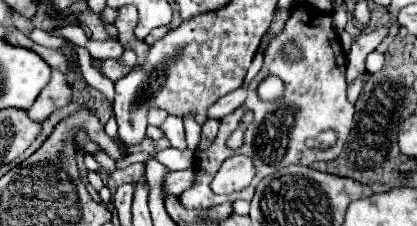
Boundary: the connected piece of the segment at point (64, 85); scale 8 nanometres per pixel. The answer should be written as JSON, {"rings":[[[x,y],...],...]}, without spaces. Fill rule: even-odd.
{"rings":[[[52,69],[52,77],[48,85],[40,91],[40,97],[36,97],[36,101],[32,103],[32,109],[28,109],[28,115],[34,121],[42,123],[52,111],[64,107],[70,99],[72,99],[72,91],[64,73],[58,69]]]}

